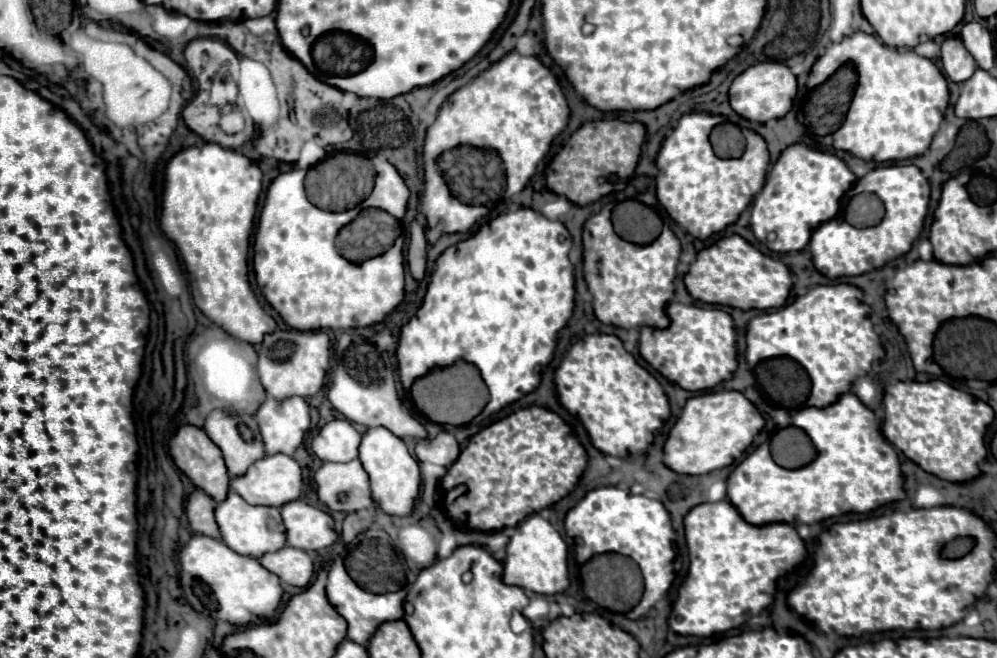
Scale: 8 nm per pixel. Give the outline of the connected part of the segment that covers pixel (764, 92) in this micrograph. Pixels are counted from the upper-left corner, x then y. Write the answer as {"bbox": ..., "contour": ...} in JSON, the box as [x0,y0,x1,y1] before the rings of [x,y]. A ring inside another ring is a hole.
{"bbox":[730,61,798,123],"contour":[[[766,61],[748,67],[742,75],[734,79],[734,83],[730,85],[730,105],[744,119],[754,123],[766,123],[770,119],[784,117],[792,109],[796,93],[798,93],[796,75],[782,63]]]}

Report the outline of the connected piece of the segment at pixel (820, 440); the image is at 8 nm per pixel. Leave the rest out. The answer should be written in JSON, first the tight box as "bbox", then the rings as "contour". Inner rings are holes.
{"bbox":[728,393,906,525],"contour":[[[854,393],[842,395],[830,407],[822,407],[822,409],[804,407],[802,411],[794,413],[790,425],[796,425],[796,427],[780,429],[772,437],[770,448],[767,443],[766,447],[757,447],[752,455],[748,455],[728,477],[728,501],[740,511],[740,515],[748,523],[752,525],[766,525],[766,523],[790,523],[790,525],[808,523],[812,525],[812,523],[818,523],[830,517],[846,515],[846,513],[870,513],[878,509],[880,505],[906,499],[900,457],[896,449],[882,435],[874,411],[868,409]]]}

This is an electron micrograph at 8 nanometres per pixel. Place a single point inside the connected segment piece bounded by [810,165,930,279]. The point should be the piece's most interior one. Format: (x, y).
(838, 250)

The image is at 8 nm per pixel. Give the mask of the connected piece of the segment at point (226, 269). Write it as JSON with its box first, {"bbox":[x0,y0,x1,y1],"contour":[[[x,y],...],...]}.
{"bbox":[162,143,276,343],"contour":[[[204,143],[202,147],[188,147],[174,155],[166,165],[166,187],[162,201],[162,229],[178,245],[182,259],[186,255],[186,275],[192,287],[196,307],[222,327],[234,339],[246,343],[262,343],[264,335],[276,329],[276,321],[258,303],[248,281],[248,247],[262,191],[262,171],[244,155],[224,149],[216,143]]]}

